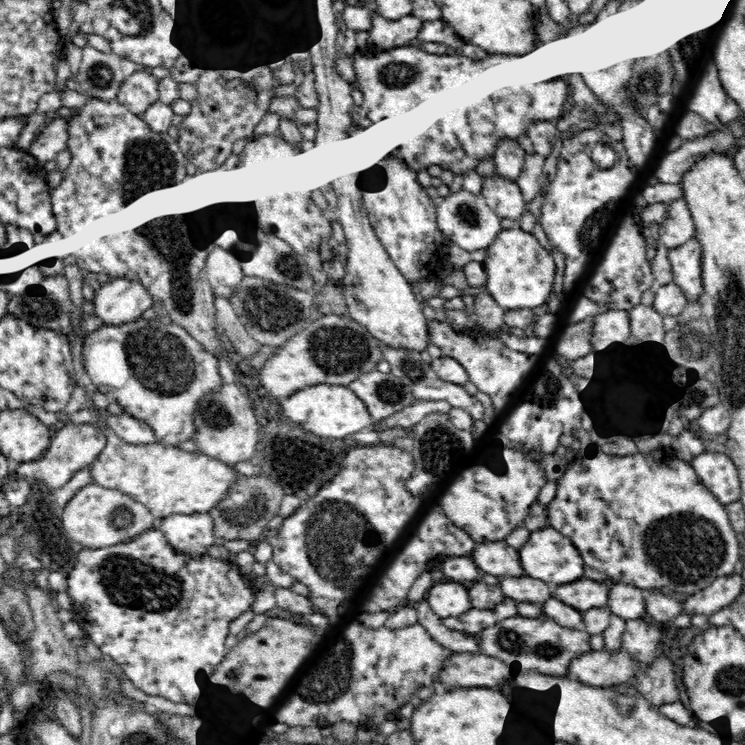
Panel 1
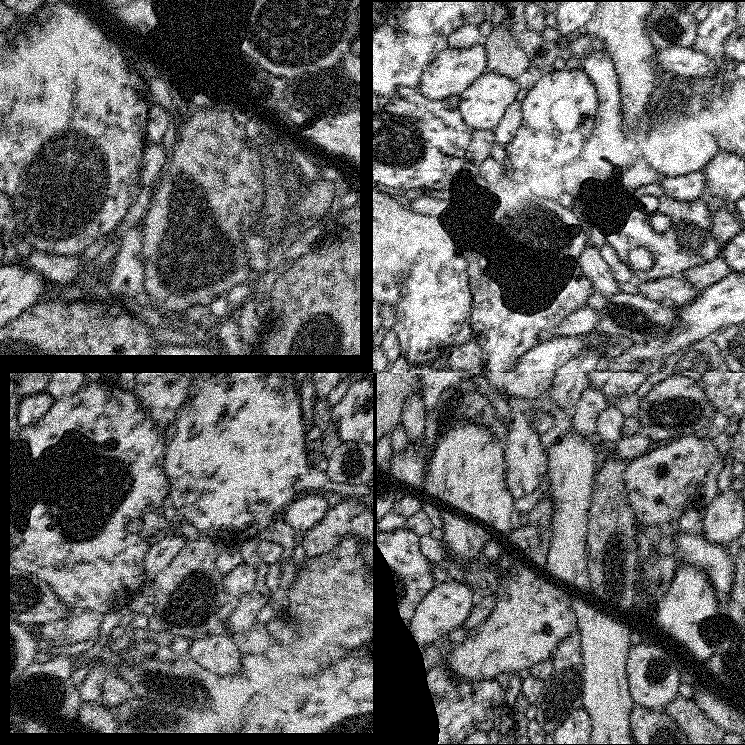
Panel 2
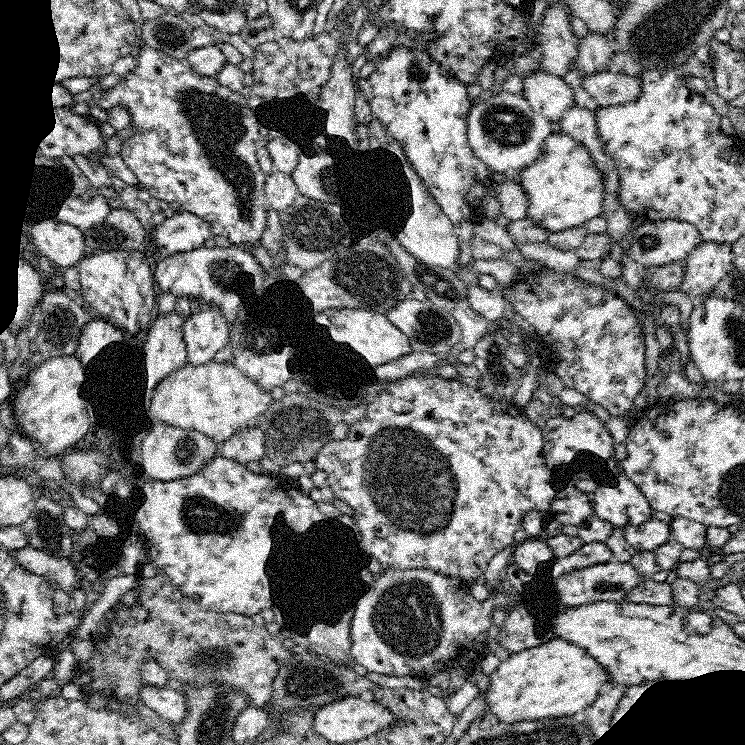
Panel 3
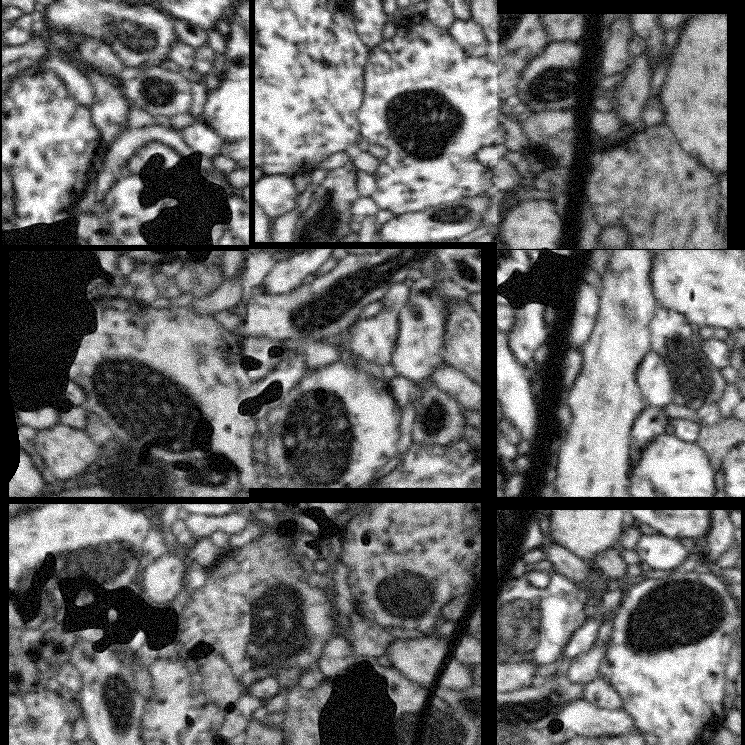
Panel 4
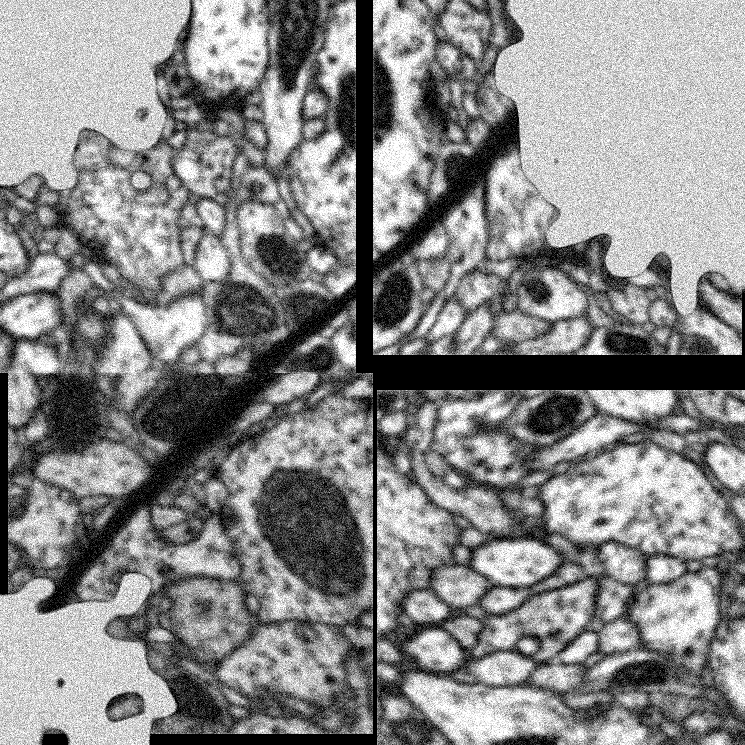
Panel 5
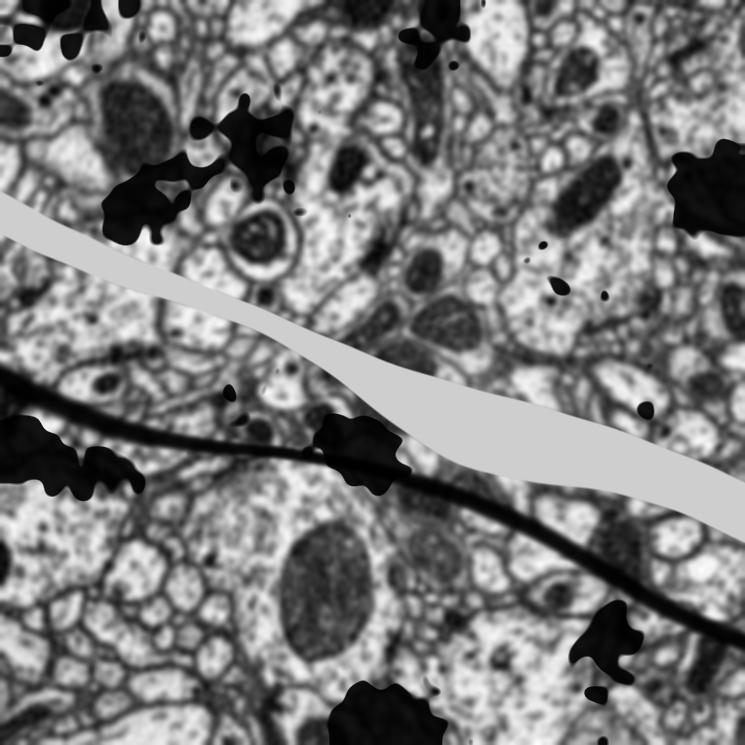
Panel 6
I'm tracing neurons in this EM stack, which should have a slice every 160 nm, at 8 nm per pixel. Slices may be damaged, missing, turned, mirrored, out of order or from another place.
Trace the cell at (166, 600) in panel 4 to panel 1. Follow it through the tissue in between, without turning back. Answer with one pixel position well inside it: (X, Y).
(97, 517)

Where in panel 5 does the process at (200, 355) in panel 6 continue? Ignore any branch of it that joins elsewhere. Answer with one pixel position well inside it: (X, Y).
(475, 289)

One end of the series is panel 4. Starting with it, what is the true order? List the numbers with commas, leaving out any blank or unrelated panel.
4, 2, 5, 6, 3, 1

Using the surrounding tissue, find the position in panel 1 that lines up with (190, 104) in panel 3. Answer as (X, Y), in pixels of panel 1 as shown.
(116, 142)

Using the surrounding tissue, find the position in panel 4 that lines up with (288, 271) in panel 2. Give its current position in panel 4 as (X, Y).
(212, 679)

